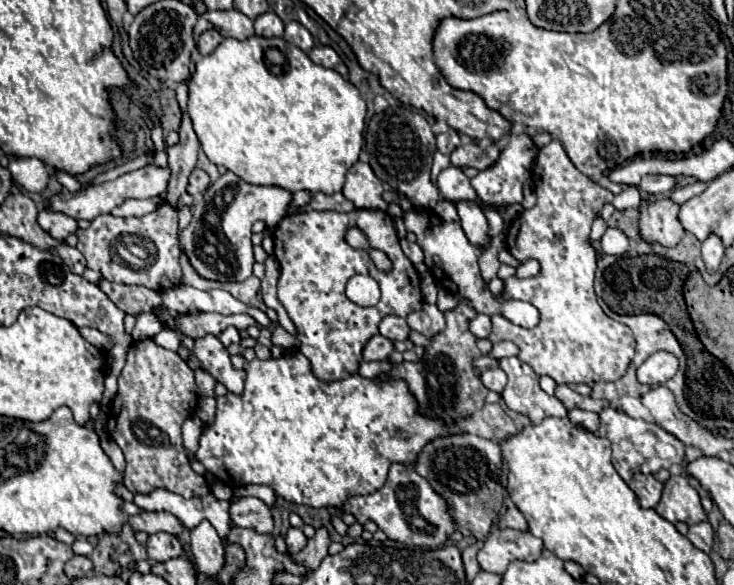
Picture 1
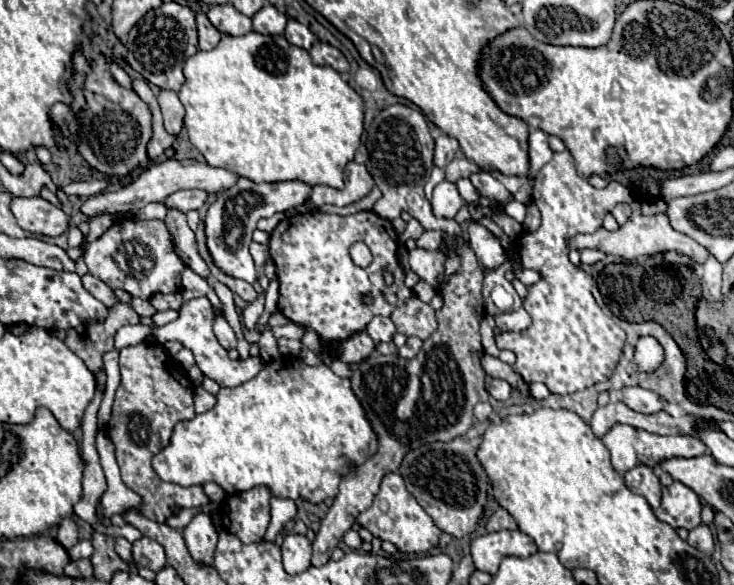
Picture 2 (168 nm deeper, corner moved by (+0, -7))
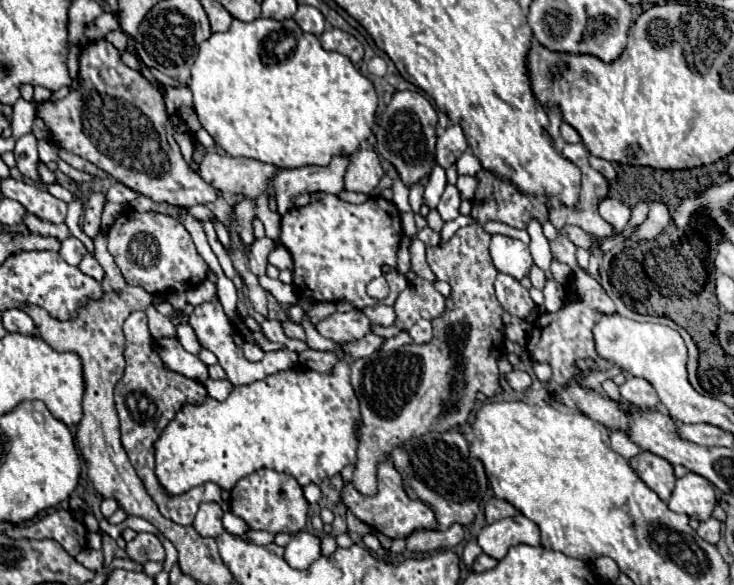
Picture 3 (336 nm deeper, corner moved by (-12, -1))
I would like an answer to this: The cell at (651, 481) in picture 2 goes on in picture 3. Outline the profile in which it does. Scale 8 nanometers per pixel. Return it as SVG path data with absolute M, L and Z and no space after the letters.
M642 451L630 459L630 467L662 501L670 499L676 477L674 477L672 465L666 459L650 451Z

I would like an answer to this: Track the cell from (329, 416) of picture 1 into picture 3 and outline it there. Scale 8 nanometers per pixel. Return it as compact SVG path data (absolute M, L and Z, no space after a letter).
M336 363L332 373L294 367L292 371L282 371L250 385L238 385L224 401L206 397L202 403L184 405L154 441L154 473L160 487L170 497L182 495L188 489L208 481L216 483L220 489L230 491L238 479L262 467L288 473L304 487L308 483L330 479L340 473L344 465L356 461L358 437L354 433L354 421L360 421L360 409L350 385L348 363Z

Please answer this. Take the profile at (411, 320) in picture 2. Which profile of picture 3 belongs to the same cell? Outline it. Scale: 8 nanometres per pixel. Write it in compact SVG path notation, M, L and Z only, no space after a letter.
M416 277L406 285L394 303L398 329L410 329L418 319L434 319L444 313L444 295L422 277Z

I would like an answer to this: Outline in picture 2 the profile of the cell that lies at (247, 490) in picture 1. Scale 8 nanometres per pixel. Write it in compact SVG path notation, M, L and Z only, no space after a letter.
M272 497L270 499L270 509L272 509L272 521L270 521L266 537L264 537L266 541L274 541L274 537L284 527L284 523L290 521L290 519L294 519L294 515L296 515L296 503L292 499Z

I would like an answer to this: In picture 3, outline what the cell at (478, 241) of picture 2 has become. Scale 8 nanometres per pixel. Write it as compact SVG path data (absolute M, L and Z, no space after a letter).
M492 235L490 255L500 273L512 275L518 281L528 277L530 267L534 265L530 249L522 241L506 235Z

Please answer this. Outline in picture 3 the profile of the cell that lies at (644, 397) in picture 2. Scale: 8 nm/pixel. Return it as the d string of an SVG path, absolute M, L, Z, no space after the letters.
M628 377L626 383L620 385L620 395L636 407L658 407L660 403L654 387L638 377Z

